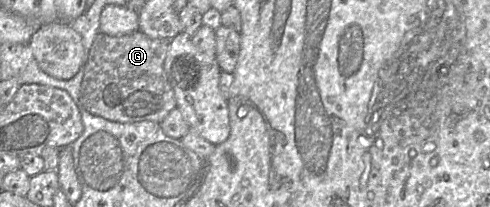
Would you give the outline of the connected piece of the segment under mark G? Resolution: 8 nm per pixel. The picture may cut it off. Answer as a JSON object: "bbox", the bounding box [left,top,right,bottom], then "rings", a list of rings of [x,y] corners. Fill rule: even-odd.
{"bbox":[80,31,177,122],"rings":[[[141,31],[118,36],[97,34],[83,66],[80,95],[83,107],[114,122],[163,121],[177,107],[174,89],[164,69],[170,40],[152,39]]]}

